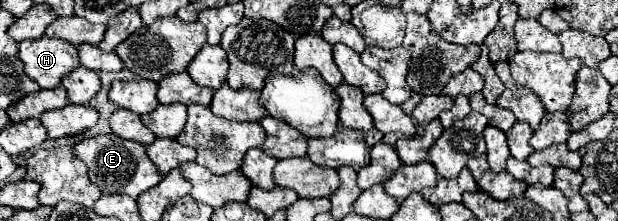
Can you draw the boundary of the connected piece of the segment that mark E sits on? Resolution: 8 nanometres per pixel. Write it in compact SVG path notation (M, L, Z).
M114 133L84 139L74 147L74 153L78 159L82 159L86 163L90 181L96 183L102 189L102 193L106 193L106 195L122 193L122 195L130 195L132 199L136 199L140 193L148 191L162 179L160 171L146 155L146 147L142 143L120 139Z

